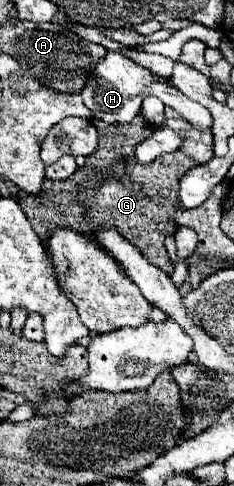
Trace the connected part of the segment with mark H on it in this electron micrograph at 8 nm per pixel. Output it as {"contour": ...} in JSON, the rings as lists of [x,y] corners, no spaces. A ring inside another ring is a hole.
{"contour":[[[107,52],[105,60],[101,64],[97,64],[97,68],[95,68],[93,76],[89,78],[85,90],[81,92],[83,104],[93,112],[95,118],[103,120],[105,124],[129,124],[139,114],[143,98],[147,98],[151,94],[157,96],[163,104],[173,106],[195,128],[209,128],[213,122],[207,108],[203,108],[201,104],[197,104],[191,98],[187,98],[185,94],[181,94],[175,86],[161,82],[161,80],[155,80],[151,70],[135,64],[133,60],[129,60],[121,52]]]}

